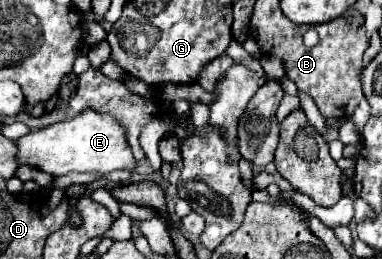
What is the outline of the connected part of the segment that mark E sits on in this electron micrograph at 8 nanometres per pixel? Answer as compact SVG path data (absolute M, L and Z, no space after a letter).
M84 110L74 120L58 122L42 130L30 132L28 136L16 140L20 164L36 166L52 176L64 176L68 172L100 172L102 176L114 170L136 170L136 160L132 156L126 126L108 112Z

